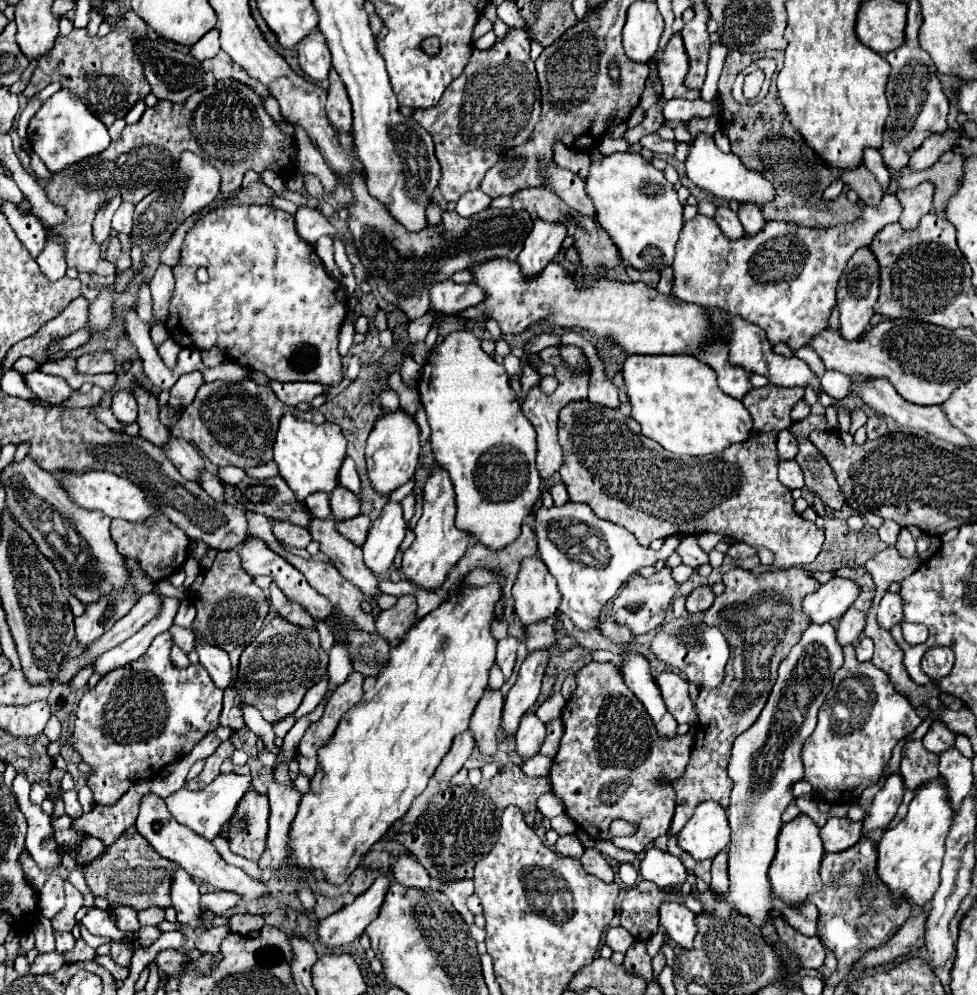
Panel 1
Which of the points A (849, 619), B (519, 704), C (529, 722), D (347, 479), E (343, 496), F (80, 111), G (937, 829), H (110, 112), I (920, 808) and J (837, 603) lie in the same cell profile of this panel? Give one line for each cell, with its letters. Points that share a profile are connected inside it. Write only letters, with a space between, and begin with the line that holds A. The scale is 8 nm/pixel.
A
B
C
D
E
F
G I
H
J

